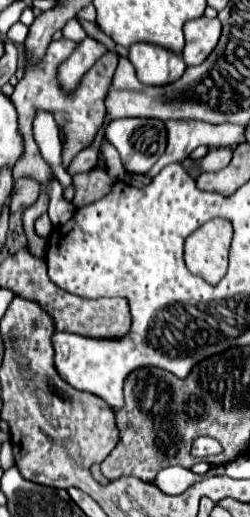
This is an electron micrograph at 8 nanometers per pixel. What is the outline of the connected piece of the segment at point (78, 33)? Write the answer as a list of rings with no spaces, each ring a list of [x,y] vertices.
[[[75,18],[68,21],[63,27],[63,37],[79,43],[79,41],[83,41],[87,37],[87,33],[85,33],[85,29],[81,27],[81,24]]]

